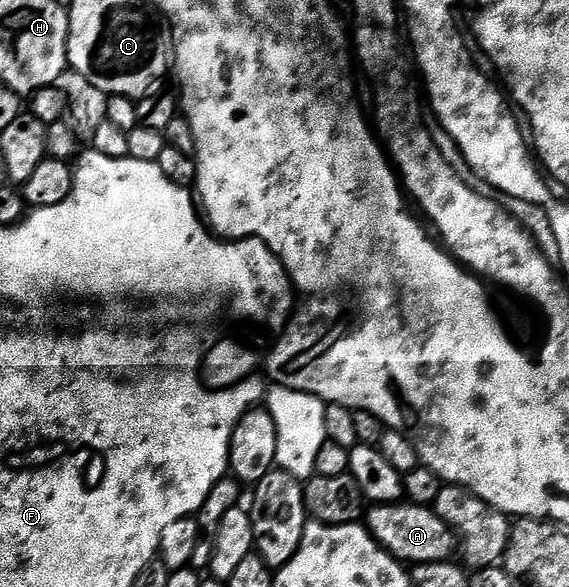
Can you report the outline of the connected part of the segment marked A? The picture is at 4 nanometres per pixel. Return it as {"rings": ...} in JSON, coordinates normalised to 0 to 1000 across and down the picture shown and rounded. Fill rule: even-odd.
{"rings":[[[717,853],[650,862],[645,871],[645,896],[657,918],[692,952],[712,963],[787,959],[807,932],[803,913],[759,864],[738,864]]]}

